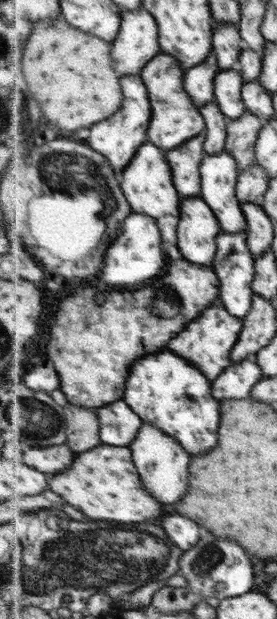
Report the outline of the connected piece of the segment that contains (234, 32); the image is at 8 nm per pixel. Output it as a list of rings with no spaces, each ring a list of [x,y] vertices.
[[[221,24],[214,27],[214,50],[217,54],[220,72],[236,68],[245,47],[239,26]]]

